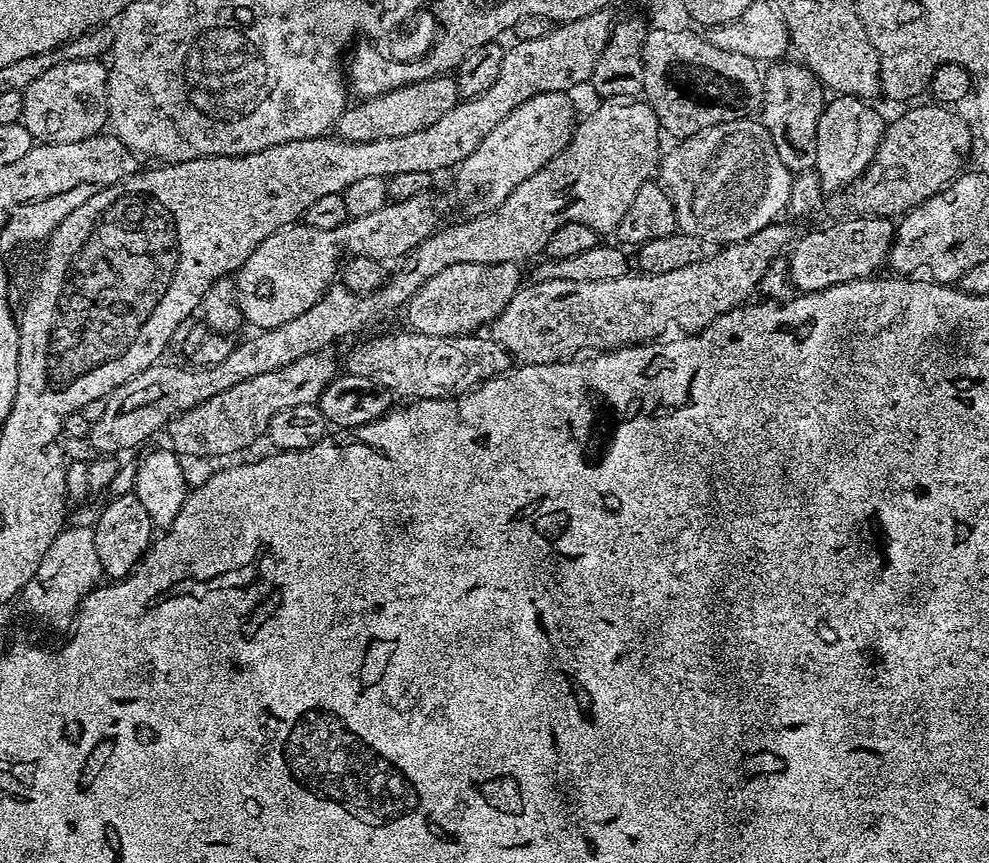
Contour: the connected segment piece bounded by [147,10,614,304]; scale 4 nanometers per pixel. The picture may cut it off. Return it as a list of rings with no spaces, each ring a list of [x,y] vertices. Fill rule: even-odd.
[[[605,10],[598,13],[586,14],[586,18],[578,18],[569,24],[561,24],[553,27],[544,36],[534,38],[533,40],[516,40],[513,43],[513,48],[510,47],[505,51],[502,58],[502,70],[498,70],[498,82],[494,82],[494,86],[490,86],[490,90],[486,90],[486,94],[475,96],[473,100],[461,99],[453,106],[446,114],[442,114],[442,118],[438,118],[438,122],[434,122],[430,126],[426,126],[422,130],[414,130],[414,134],[402,134],[398,138],[380,138],[374,142],[350,142],[349,140],[342,140],[333,138],[331,135],[325,134],[318,138],[310,138],[309,140],[299,140],[298,142],[286,142],[285,144],[275,144],[272,148],[266,150],[258,150],[254,154],[246,154],[245,156],[211,156],[210,158],[194,158],[190,162],[182,162],[181,164],[166,164],[163,166],[152,166],[147,169],[150,173],[150,202],[152,198],[158,200],[158,208],[154,214],[154,226],[158,226],[160,230],[160,238],[156,242],[174,242],[174,232],[176,232],[176,240],[180,242],[180,250],[184,250],[184,258],[180,262],[178,268],[178,276],[176,276],[176,284],[180,288],[186,288],[184,292],[192,292],[192,298],[198,296],[199,304],[203,302],[203,296],[206,294],[212,283],[218,279],[227,277],[229,274],[239,272],[241,266],[246,262],[246,258],[250,258],[250,254],[254,254],[254,250],[266,238],[270,238],[270,234],[274,234],[280,228],[286,228],[289,224],[297,223],[301,219],[300,216],[307,208],[315,206],[319,200],[324,200],[327,196],[336,196],[339,192],[347,190],[351,184],[360,184],[363,180],[368,180],[371,176],[382,176],[382,178],[389,178],[398,174],[413,173],[414,171],[424,171],[433,174],[439,174],[443,168],[448,170],[455,169],[457,164],[461,164],[470,154],[474,154],[474,150],[478,150],[478,146],[482,142],[482,138],[486,138],[486,134],[490,134],[490,130],[494,130],[494,126],[498,126],[498,122],[502,122],[502,118],[506,118],[506,114],[510,114],[518,106],[522,106],[522,102],[526,102],[530,98],[534,98],[538,94],[546,94],[547,92],[563,92],[565,94],[571,93],[571,88],[576,88],[580,83],[591,81],[592,71],[598,62],[598,58],[602,54],[602,50],[608,44],[608,39],[612,33],[612,25],[614,23],[614,16],[611,11]],[[194,248],[194,252],[198,250],[200,260],[192,260],[190,250]]]

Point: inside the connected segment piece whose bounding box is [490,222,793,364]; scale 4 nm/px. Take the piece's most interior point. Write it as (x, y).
(552, 322)

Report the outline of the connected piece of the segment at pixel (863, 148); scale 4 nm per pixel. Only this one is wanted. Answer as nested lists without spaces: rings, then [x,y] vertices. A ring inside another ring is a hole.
[[[837,95],[832,99],[825,103],[818,118],[818,158],[814,169],[820,175],[821,188],[828,194],[839,188],[847,189],[860,179],[860,175],[876,159],[886,131],[886,119],[875,108],[875,103],[860,100],[857,96]]]

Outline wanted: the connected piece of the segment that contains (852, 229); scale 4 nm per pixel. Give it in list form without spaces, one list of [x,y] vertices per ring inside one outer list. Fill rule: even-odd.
[[[888,218],[860,219],[864,220],[840,220],[829,228],[816,228],[791,245],[787,253],[788,278],[797,293],[821,292],[830,286],[863,280],[879,273],[876,271],[885,265],[888,251],[892,249],[893,221]]]

